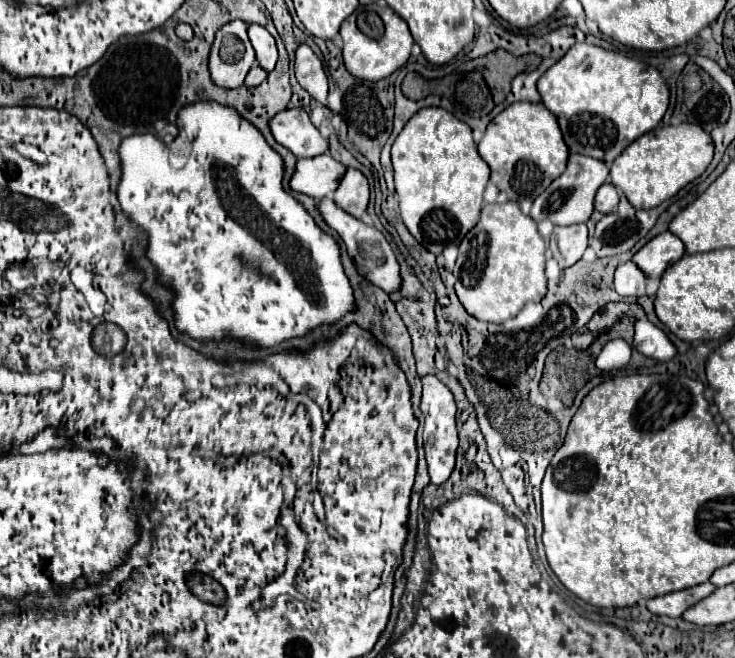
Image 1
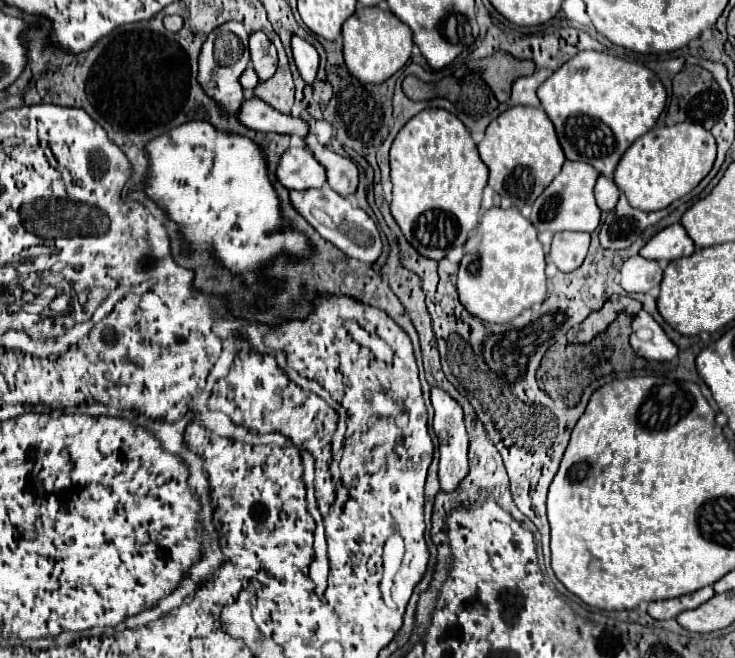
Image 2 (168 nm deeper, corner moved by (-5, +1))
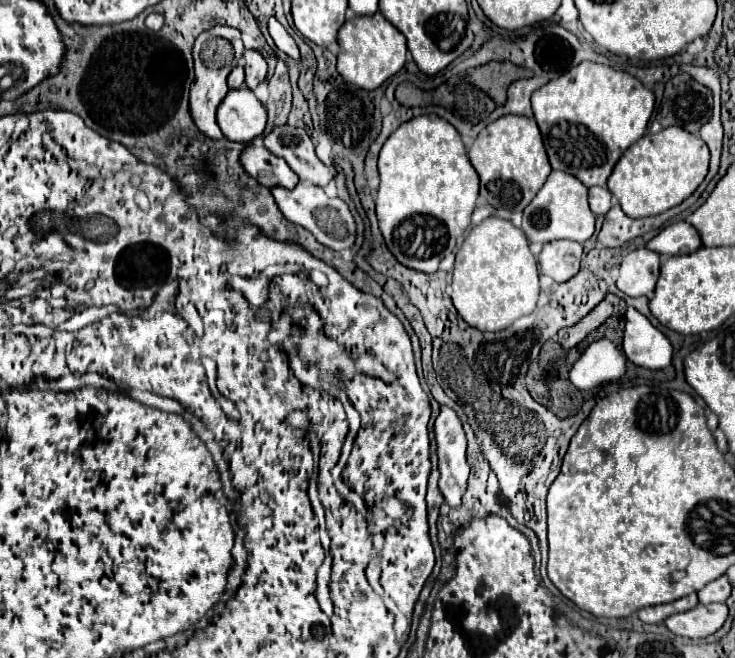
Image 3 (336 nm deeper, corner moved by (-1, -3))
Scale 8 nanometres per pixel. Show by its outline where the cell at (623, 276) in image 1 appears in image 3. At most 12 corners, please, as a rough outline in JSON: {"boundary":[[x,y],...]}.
{"boundary":[[646,247],[620,263],[616,287],[628,297],[654,291],[660,255]]}

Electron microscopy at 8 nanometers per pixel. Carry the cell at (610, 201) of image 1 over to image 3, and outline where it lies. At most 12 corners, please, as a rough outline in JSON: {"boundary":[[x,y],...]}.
{"boundary":[[590,187],[590,209],[606,215],[610,209],[608,187]]}

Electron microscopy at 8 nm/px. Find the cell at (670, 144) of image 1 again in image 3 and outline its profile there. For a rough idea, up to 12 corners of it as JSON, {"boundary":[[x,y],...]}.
{"boundary":[[680,127],[644,135],[608,189],[626,215],[680,205],[708,173],[708,147]]}

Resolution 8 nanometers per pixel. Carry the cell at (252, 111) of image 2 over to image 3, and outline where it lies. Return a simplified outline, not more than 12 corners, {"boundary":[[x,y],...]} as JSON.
{"boundary":[[242,85],[216,111],[224,137],[250,143],[266,109]]}

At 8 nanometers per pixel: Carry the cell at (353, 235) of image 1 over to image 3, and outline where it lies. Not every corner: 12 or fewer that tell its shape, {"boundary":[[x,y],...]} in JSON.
{"boundary":[[302,183],[272,187],[280,211],[322,245],[352,247],[356,223],[340,197]]}

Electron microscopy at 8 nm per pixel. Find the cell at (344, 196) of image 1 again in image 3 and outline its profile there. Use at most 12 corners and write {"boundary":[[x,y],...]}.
{"boundary":[[274,127],[264,147],[302,181],[324,187],[336,175],[316,157],[304,129]]}

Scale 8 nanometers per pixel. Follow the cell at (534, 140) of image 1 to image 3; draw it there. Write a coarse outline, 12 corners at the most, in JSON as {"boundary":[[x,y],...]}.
{"boundary":[[500,117],[468,157],[494,209],[524,211],[552,171],[536,121]]}

